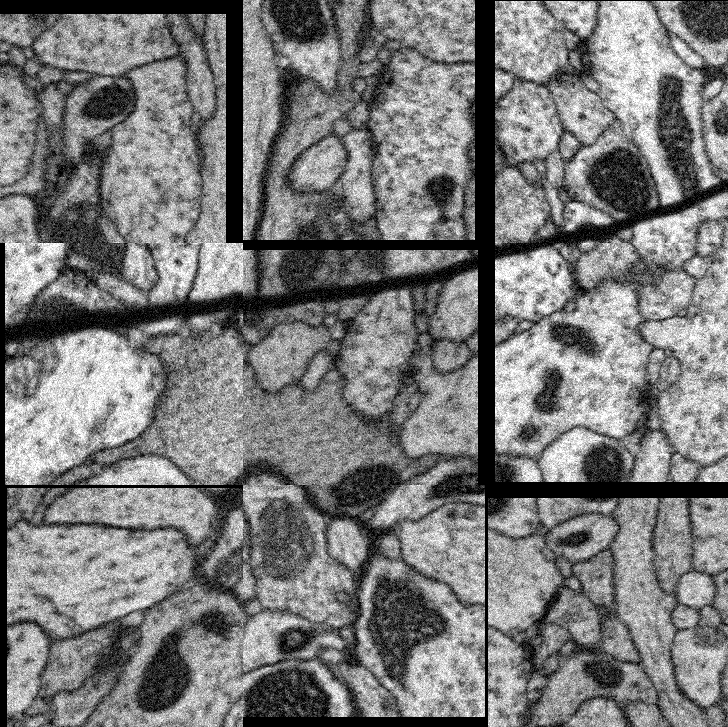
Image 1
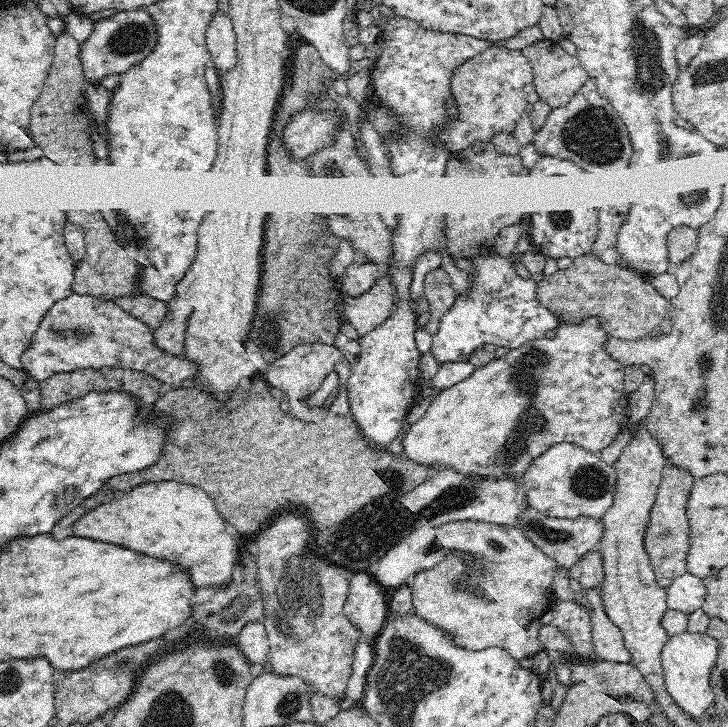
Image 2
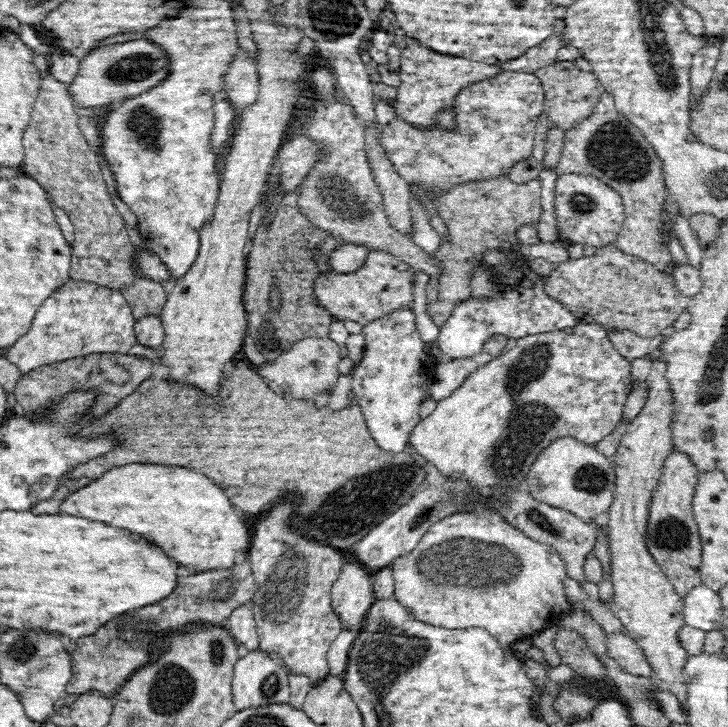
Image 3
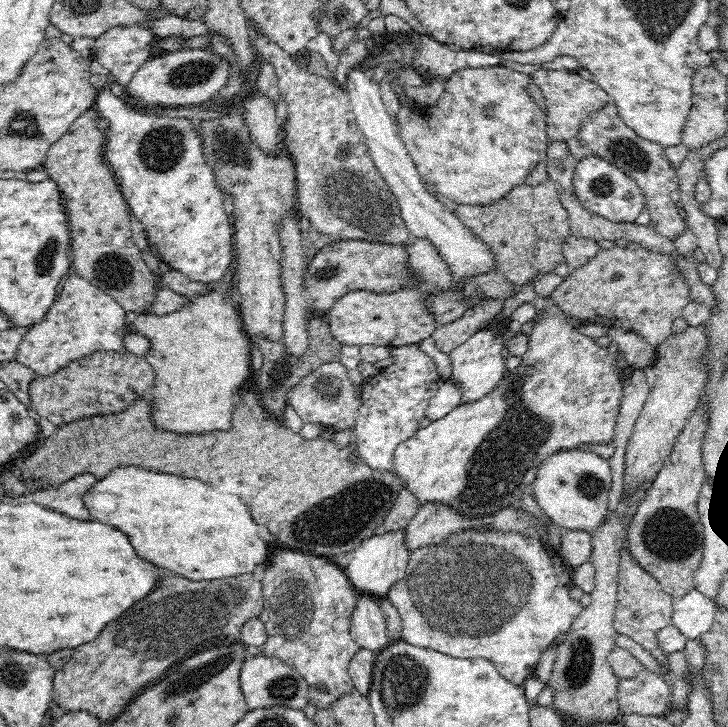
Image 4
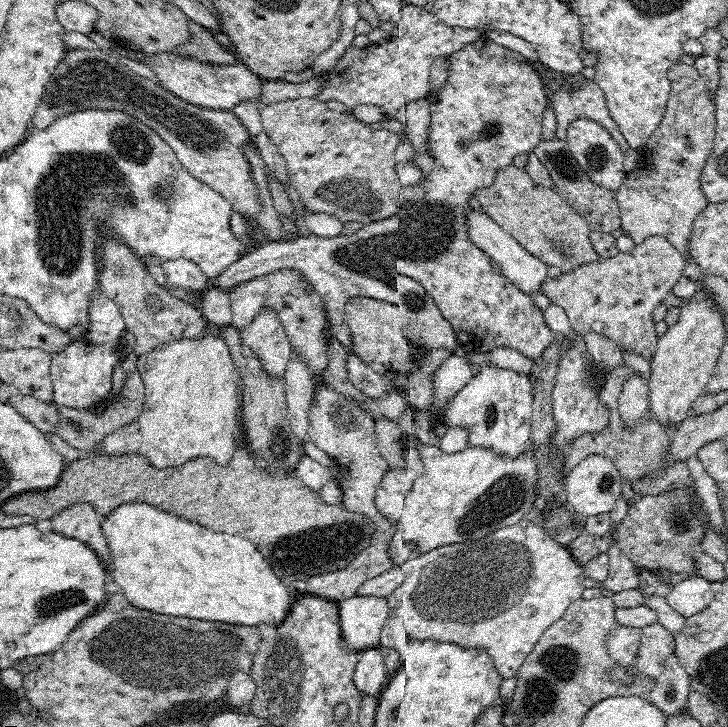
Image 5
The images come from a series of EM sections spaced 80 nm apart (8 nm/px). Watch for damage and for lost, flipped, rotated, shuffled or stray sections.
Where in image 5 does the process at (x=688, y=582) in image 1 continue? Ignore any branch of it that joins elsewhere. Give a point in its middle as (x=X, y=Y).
(x=694, y=594)

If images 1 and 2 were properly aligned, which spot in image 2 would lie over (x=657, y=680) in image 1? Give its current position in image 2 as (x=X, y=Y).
(x=650, y=681)

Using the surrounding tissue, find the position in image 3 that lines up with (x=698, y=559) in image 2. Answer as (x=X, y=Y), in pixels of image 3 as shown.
(x=709, y=565)

